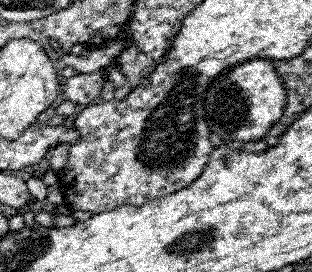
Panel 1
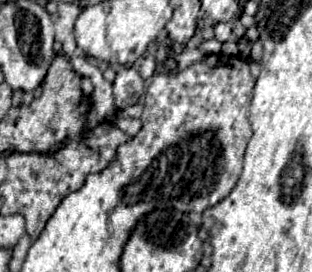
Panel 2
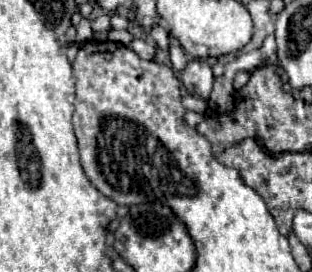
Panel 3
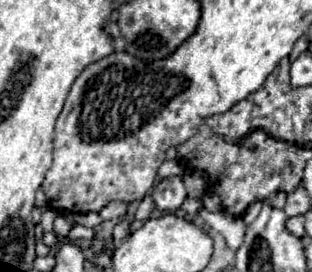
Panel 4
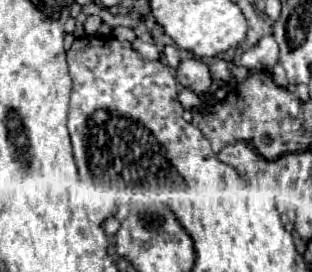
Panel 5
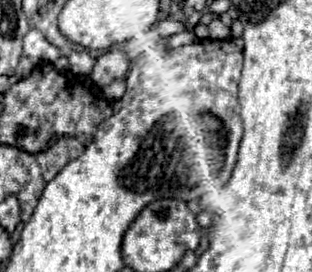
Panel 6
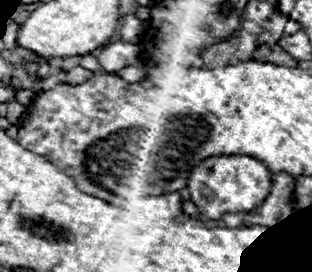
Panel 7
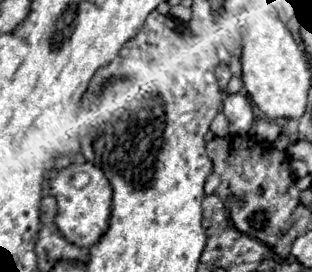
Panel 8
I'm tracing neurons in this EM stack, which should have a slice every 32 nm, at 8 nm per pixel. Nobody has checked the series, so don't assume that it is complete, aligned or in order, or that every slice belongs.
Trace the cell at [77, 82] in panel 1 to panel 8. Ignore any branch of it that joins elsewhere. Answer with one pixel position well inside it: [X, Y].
[237, 108]

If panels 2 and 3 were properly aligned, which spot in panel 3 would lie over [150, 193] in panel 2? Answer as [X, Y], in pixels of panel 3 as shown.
[170, 186]

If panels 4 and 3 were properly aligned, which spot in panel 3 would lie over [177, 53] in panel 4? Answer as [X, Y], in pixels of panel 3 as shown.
[177, 216]

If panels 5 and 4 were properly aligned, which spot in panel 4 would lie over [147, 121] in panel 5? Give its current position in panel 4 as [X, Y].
[133, 141]

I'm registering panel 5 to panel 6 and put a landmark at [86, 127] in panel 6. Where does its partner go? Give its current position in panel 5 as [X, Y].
[218, 134]

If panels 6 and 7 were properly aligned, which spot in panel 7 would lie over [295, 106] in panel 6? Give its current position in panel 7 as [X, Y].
[32, 218]

